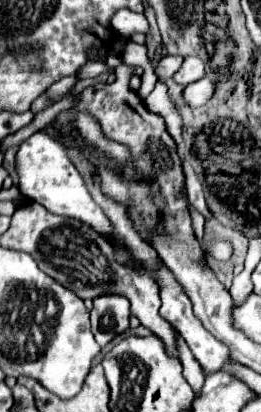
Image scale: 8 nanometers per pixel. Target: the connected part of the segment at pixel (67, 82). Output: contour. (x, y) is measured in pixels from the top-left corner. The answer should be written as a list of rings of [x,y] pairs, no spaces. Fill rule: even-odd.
[[[64,77],[49,87],[47,93],[49,96],[52,96],[51,104],[54,103],[54,100],[57,99],[58,96],[61,96],[62,94],[67,93],[67,91],[70,91],[75,85],[76,81],[77,78],[75,77]]]

